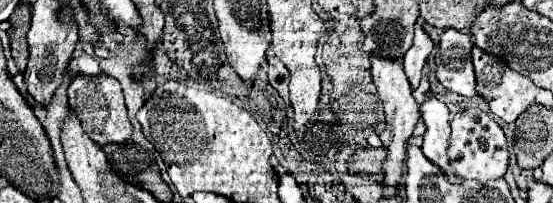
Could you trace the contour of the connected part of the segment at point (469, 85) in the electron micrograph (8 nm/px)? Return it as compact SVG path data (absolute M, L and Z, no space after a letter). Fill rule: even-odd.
M445 30L435 52L437 80L451 92L475 98L475 72L471 64L471 36L465 30Z

